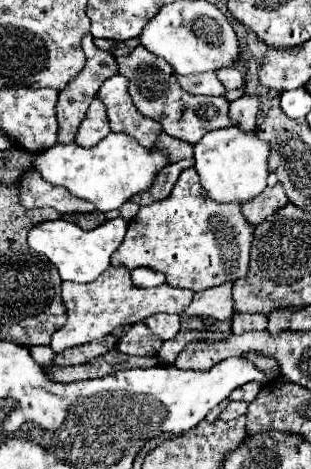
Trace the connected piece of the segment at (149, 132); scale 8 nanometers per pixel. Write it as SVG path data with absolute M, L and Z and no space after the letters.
M110 77L96 93L106 107L110 129L122 131L132 135L140 145L154 147L158 135L162 133L162 125L144 117L132 103L128 95L128 81L126 77Z

